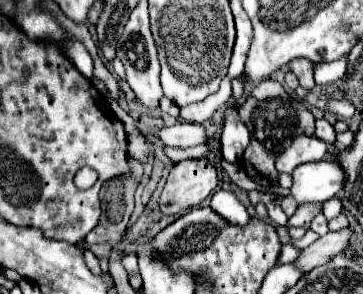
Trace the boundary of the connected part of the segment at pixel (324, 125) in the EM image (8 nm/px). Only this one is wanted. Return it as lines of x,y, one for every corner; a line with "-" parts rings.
317,119
317,129
315,129
315,137
325,141
327,145
333,145
335,143
335,129
329,121
325,119

